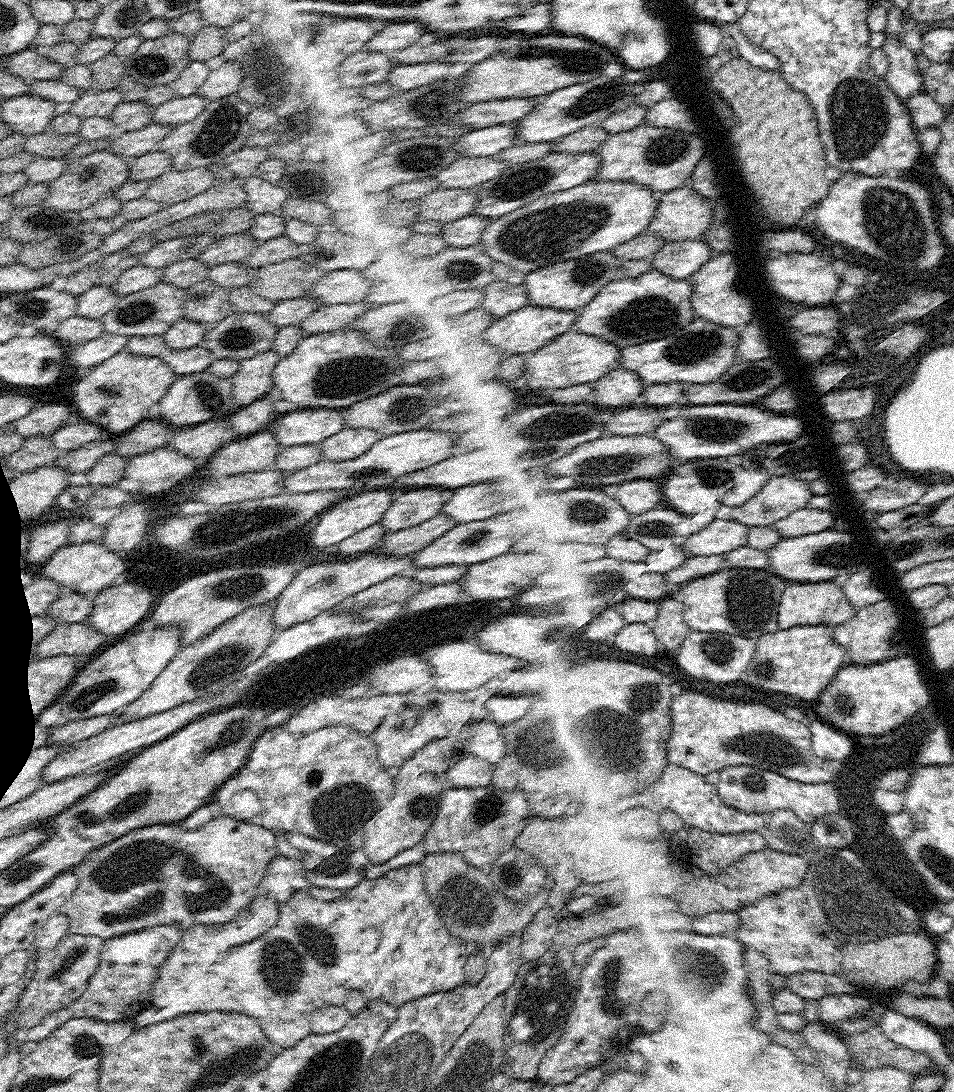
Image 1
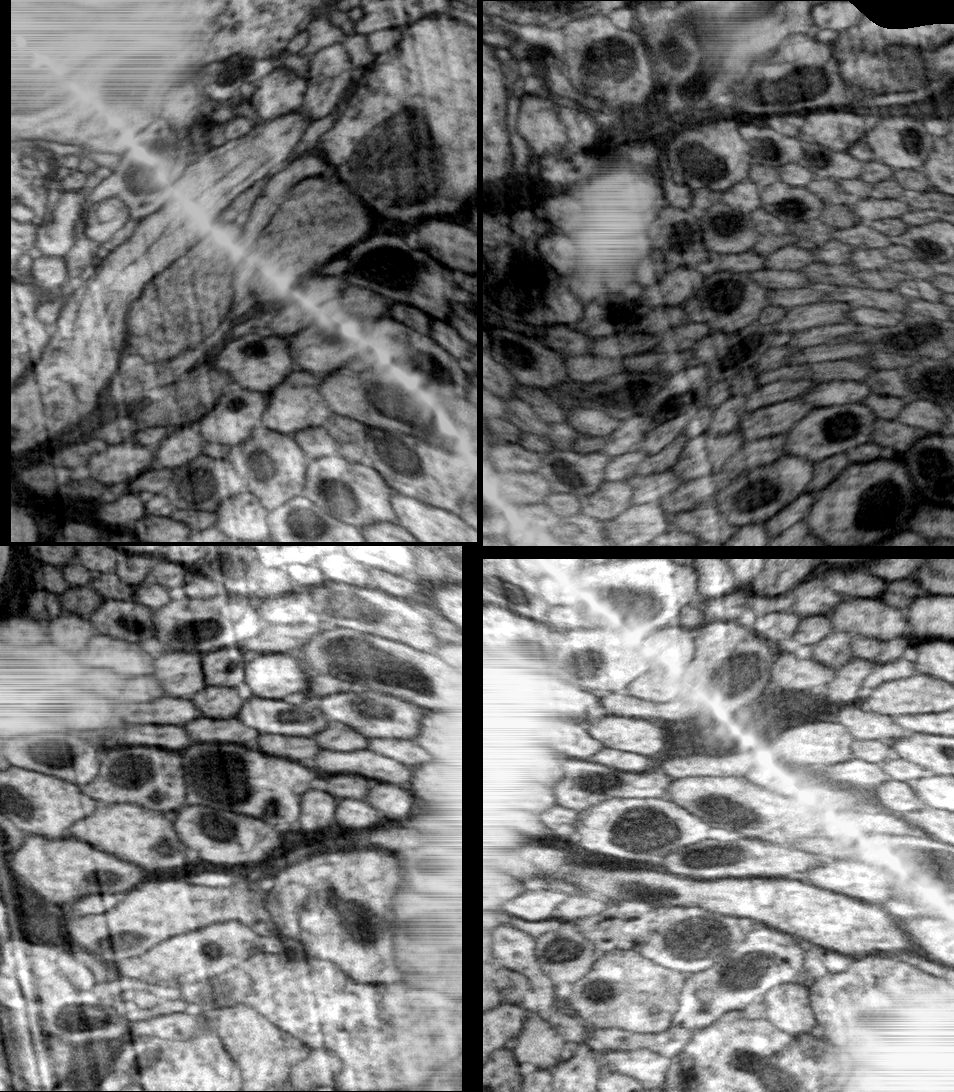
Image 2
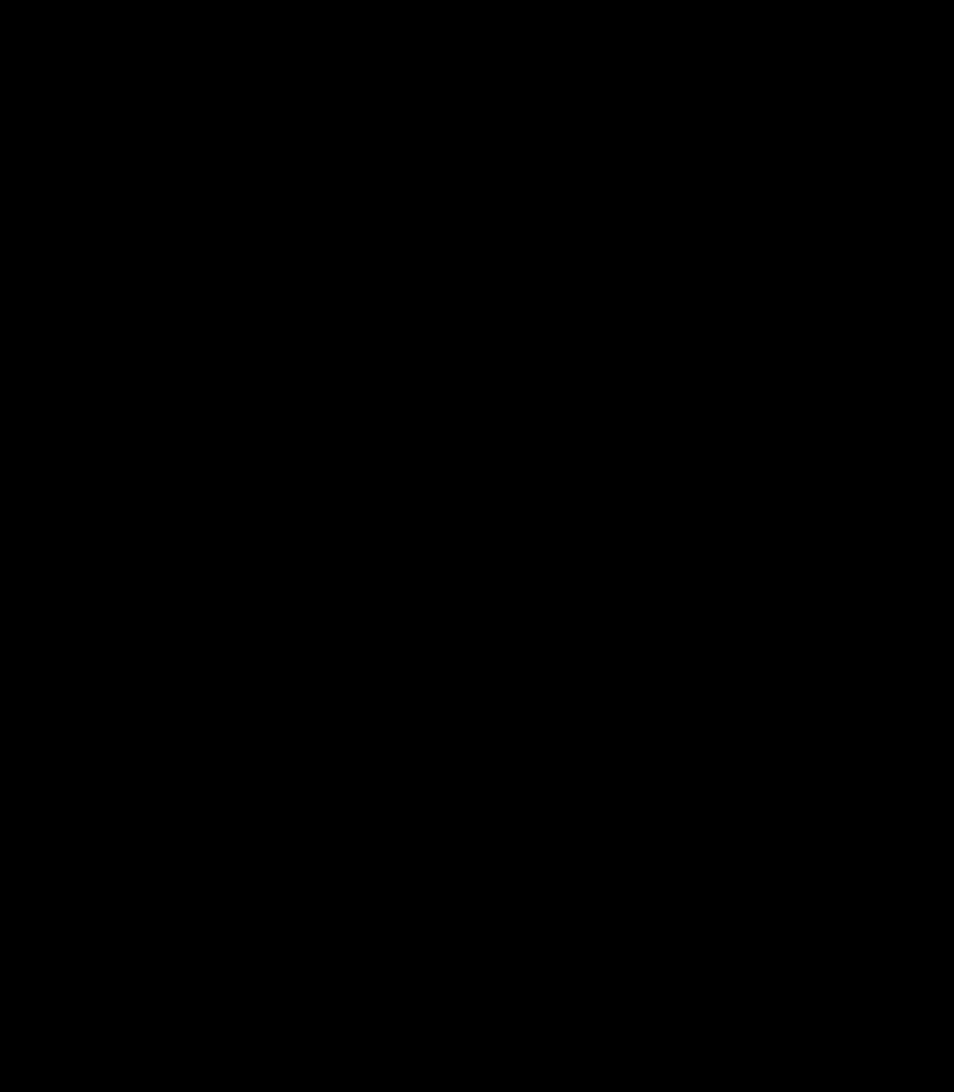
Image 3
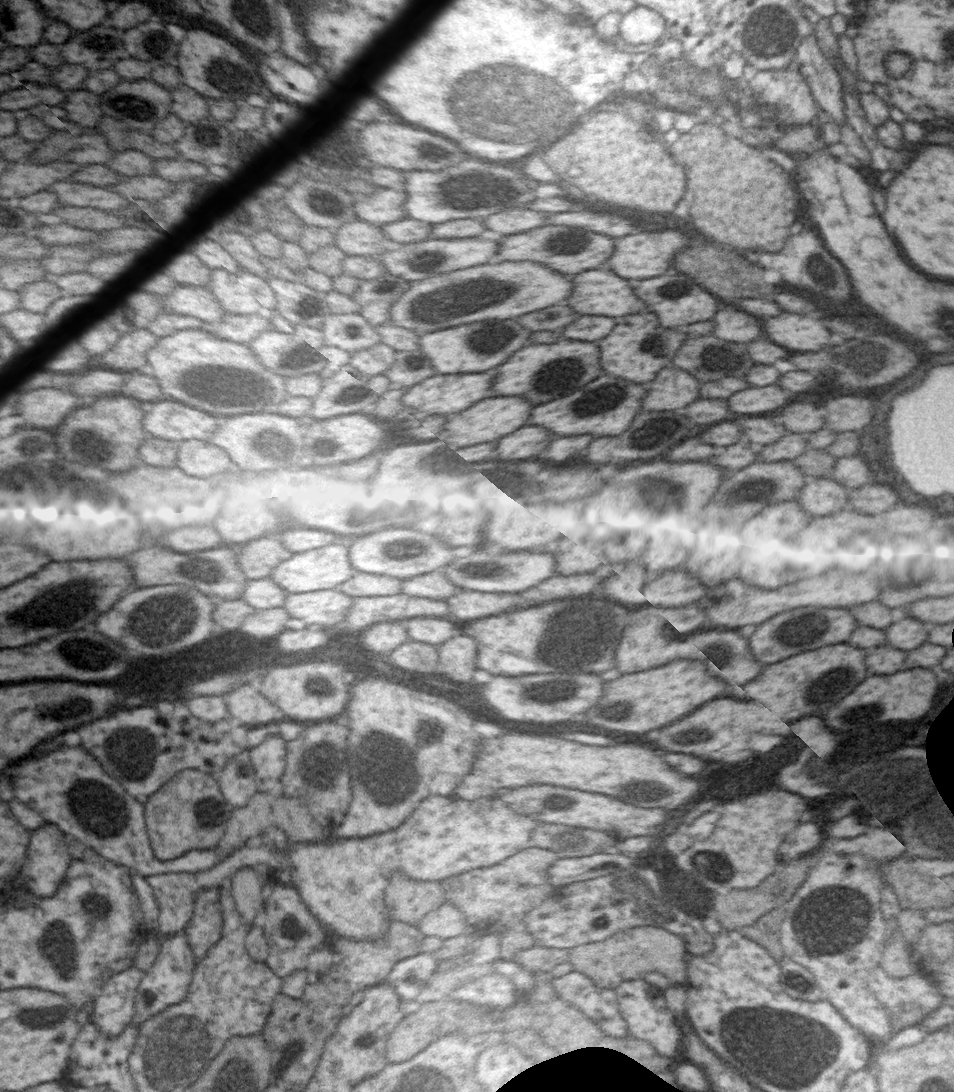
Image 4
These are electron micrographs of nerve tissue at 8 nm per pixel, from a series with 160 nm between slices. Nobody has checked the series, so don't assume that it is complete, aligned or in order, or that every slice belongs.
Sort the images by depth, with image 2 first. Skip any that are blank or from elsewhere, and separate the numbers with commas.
2, 4, 1

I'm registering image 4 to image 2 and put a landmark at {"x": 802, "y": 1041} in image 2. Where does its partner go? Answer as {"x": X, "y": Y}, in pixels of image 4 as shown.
{"x": 37, "y": 881}

